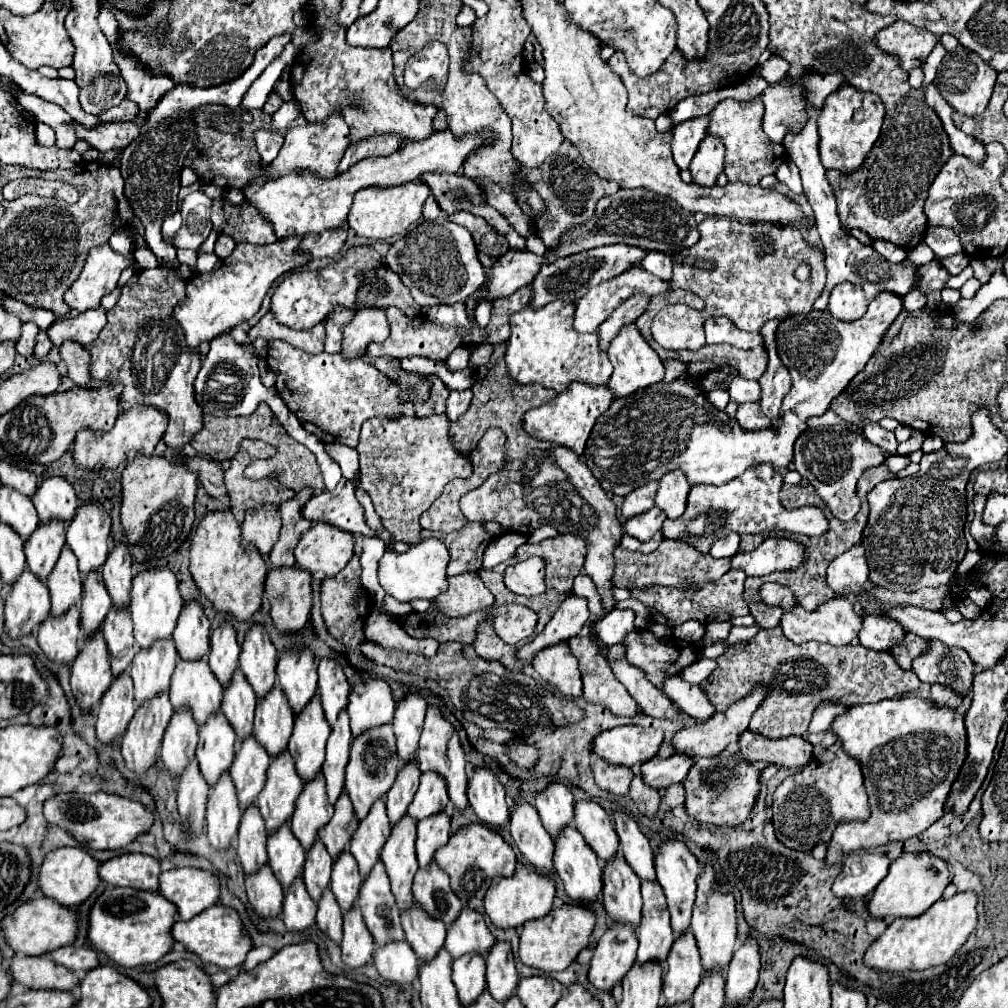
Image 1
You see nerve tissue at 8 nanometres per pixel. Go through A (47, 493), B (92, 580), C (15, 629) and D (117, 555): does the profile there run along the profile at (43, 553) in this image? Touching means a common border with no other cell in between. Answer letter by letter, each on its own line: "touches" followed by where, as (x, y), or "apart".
A: touches (55, 520)
B: apart
C: touches (35, 576)
D: apart

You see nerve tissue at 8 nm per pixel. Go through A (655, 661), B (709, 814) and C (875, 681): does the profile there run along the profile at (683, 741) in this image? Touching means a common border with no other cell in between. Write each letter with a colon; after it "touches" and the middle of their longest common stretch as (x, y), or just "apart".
A: apart
B: touches (710, 756)
C: touches (746, 696)

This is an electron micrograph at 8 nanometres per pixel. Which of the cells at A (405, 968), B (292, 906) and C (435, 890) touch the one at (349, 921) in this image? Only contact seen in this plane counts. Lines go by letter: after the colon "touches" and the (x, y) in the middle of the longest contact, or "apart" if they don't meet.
A: touches (373, 955)
B: apart
C: apart

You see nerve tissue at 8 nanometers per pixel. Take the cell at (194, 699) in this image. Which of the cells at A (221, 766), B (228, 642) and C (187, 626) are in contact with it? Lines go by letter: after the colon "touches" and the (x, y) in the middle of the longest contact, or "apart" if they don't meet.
A: touches (209, 719)
B: touches (214, 674)
C: touches (192, 660)

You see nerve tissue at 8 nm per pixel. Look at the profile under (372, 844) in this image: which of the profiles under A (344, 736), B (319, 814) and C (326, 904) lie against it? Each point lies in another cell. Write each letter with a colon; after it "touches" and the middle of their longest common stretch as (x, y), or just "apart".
A: apart
B: apart
C: apart

